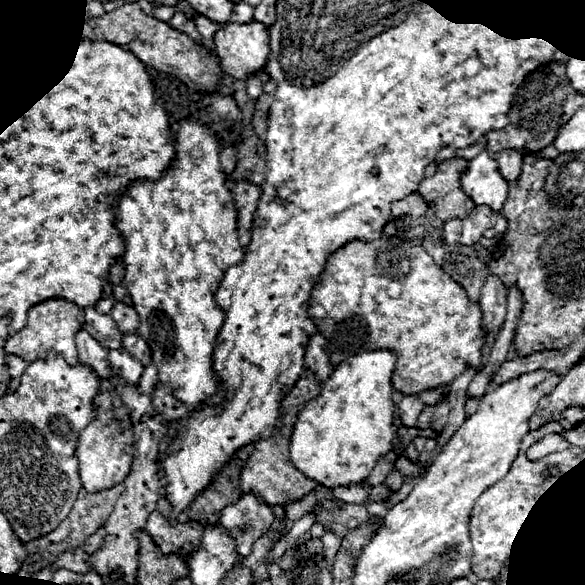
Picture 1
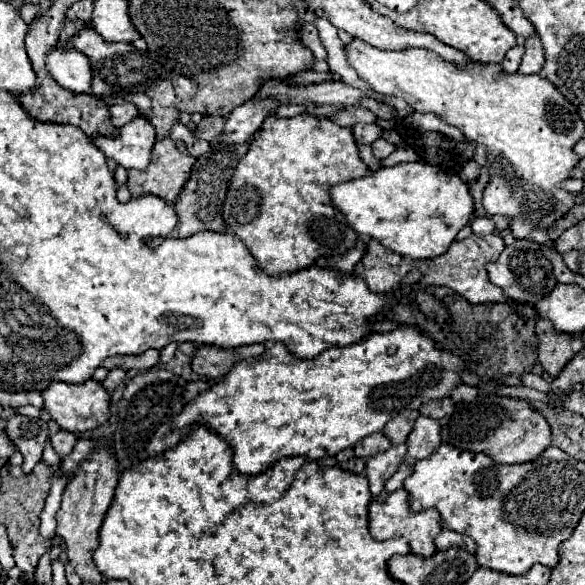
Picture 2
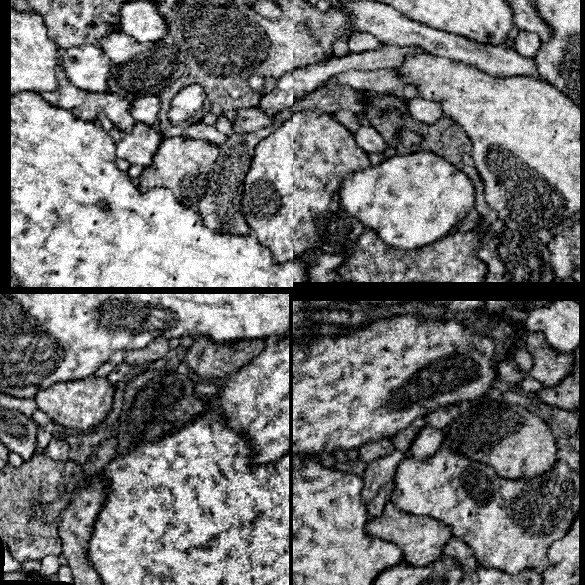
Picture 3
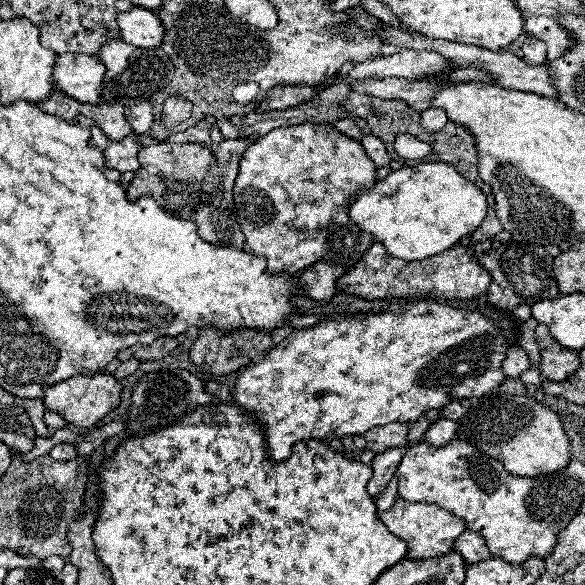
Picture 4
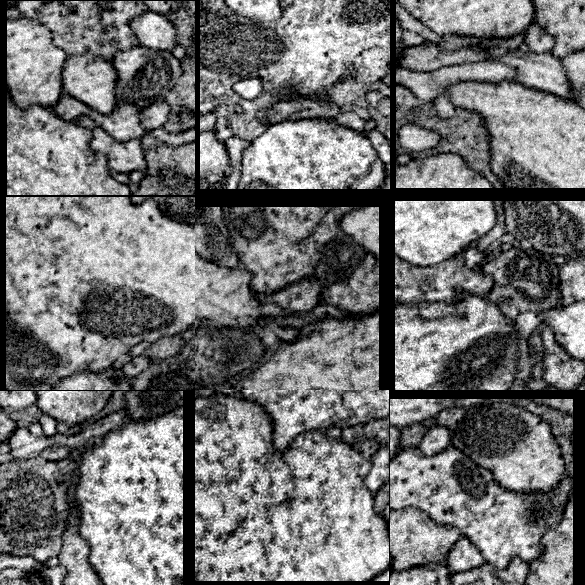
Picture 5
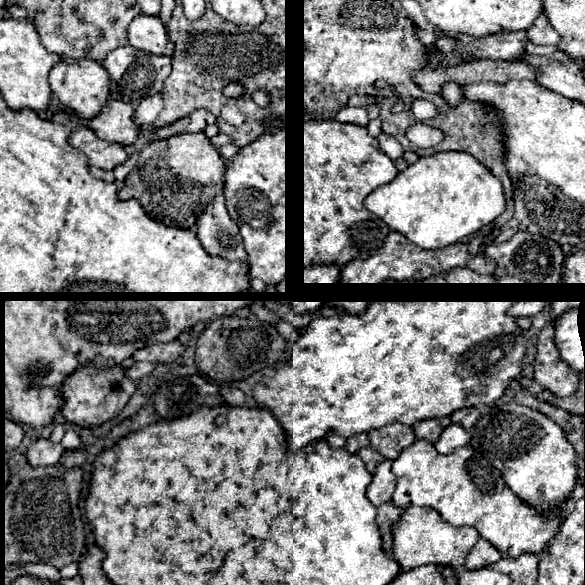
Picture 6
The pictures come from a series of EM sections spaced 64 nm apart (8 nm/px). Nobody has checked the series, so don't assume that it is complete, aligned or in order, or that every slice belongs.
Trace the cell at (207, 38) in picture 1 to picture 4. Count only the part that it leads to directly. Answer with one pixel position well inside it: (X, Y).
(64, 452)

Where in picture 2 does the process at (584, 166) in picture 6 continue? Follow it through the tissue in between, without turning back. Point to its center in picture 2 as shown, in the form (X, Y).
(530, 129)

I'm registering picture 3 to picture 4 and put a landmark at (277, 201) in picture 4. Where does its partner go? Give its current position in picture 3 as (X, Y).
(287, 195)

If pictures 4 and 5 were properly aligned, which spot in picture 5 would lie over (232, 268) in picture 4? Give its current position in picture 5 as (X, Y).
(220, 279)

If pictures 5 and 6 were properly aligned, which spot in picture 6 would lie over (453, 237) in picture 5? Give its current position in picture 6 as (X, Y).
(459, 221)

